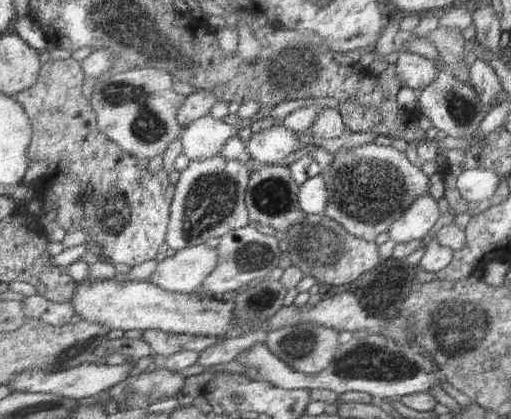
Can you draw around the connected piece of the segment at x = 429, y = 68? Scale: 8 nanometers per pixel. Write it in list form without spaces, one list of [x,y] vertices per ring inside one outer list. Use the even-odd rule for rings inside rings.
[[[406,51],[399,52],[396,63],[387,65],[386,68],[388,66],[390,68],[394,66],[398,70],[397,76],[405,83],[406,87],[414,91],[421,91],[424,87],[432,85],[443,69],[441,62],[438,60],[428,59],[417,53],[408,53]]]

